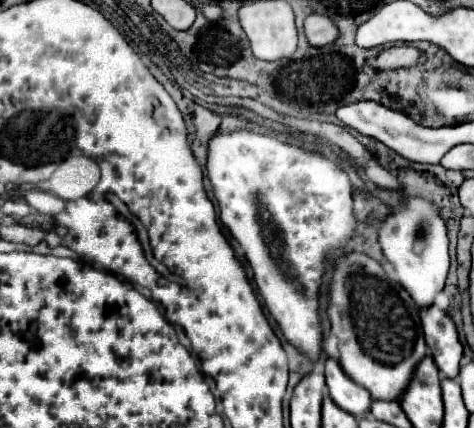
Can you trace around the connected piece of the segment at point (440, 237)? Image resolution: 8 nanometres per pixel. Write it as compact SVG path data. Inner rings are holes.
M408 199L402 207L382 221L378 229L378 241L386 259L394 265L400 285L410 293L420 309L434 303L434 297L444 289L444 281L450 267L446 225L438 215L438 209L424 199Z

